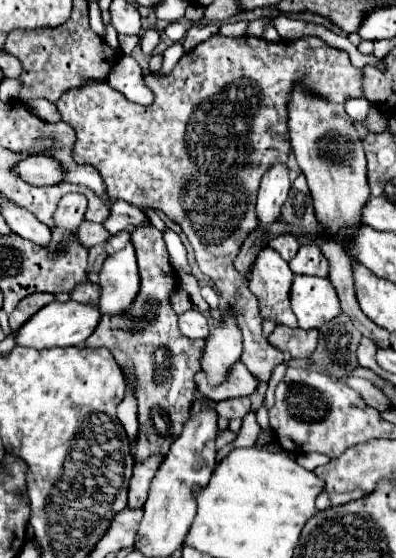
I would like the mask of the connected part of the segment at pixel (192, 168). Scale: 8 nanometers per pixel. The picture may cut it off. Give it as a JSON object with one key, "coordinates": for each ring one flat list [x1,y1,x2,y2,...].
{"coordinates":[[217,33,199,43,191,53,183,55,171,75,145,75,145,85,155,95,153,103,147,107,131,103,123,93,115,91,105,81,99,83,97,79,85,79,83,87,65,91,57,103,61,119,77,131,73,159,77,163,97,167,107,185,109,199,123,199,139,209,159,209,171,221,181,225,195,249,199,269,213,279,225,303,235,307,243,335,241,361,261,381,269,381,273,367,283,363,283,353,263,335,259,301,251,293,249,283,241,281,241,275,233,267,233,259,245,237,255,229,255,199,263,171,275,161,287,161,287,95,295,79,303,79,303,83,307,83,317,95,325,95,335,103,345,103,349,97,363,95,359,69,351,65,347,51,333,49,319,37,269,43,257,37,231,39]]}

